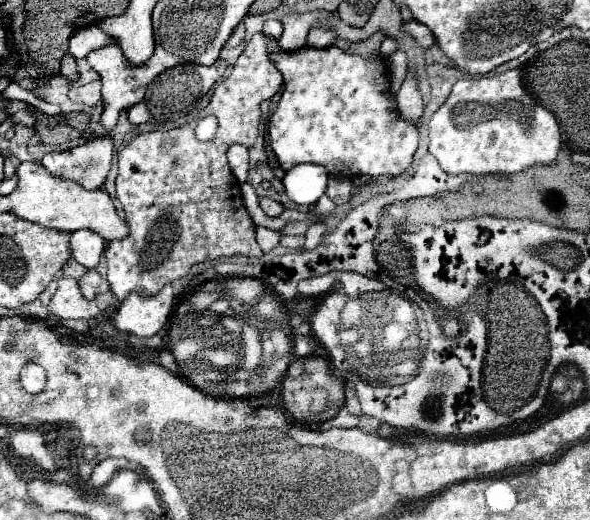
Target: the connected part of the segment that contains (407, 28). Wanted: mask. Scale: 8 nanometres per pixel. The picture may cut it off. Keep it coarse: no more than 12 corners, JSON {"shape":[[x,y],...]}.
{"shape":[[405,21],[409,33],[423,51],[435,45],[433,33],[417,21]]}

